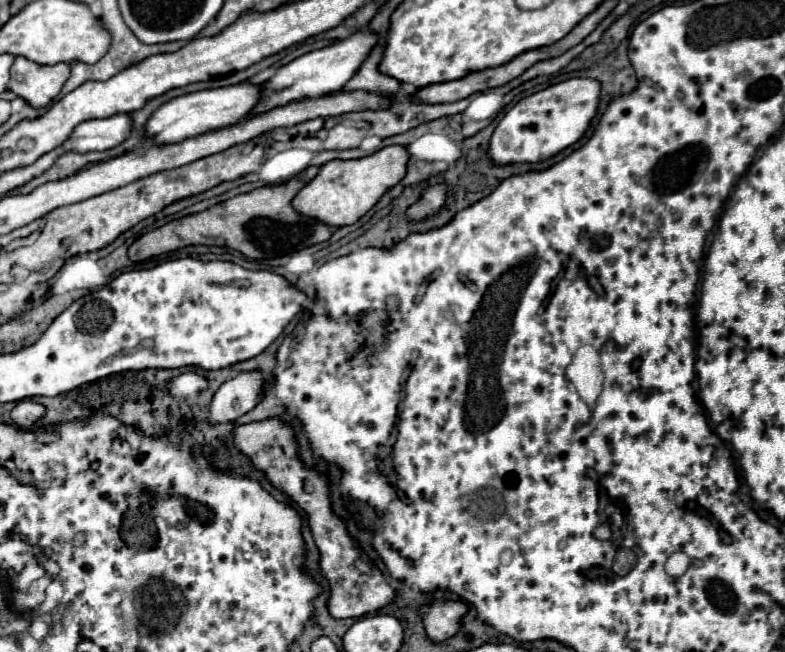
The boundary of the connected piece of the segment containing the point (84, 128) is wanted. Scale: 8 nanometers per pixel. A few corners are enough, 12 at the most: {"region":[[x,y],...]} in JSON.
{"region":[[132,116],[86,120],[74,152],[110,150],[130,138]]}

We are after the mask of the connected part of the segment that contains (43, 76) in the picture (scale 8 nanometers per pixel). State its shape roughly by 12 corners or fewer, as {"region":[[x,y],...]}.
{"region":[[18,56],[8,88],[32,108],[60,94],[68,64],[42,66]]}

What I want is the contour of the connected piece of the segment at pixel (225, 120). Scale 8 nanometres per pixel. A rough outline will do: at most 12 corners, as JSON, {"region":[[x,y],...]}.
{"region":[[250,82],[162,104],[152,142],[176,144],[244,120],[260,100]]}

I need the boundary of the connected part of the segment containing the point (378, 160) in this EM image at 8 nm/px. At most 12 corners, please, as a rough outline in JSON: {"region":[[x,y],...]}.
{"region":[[386,146],[332,160],[294,208],[334,228],[358,222],[408,170]]}

